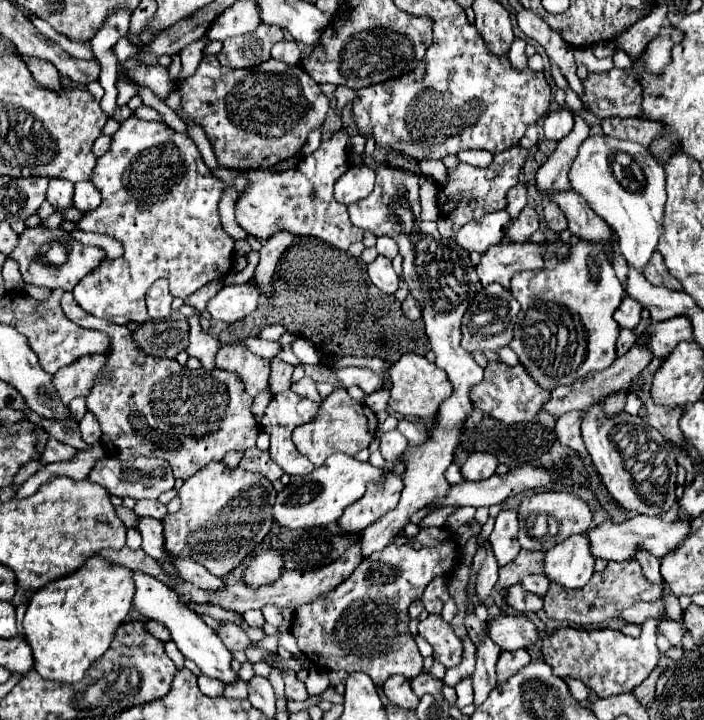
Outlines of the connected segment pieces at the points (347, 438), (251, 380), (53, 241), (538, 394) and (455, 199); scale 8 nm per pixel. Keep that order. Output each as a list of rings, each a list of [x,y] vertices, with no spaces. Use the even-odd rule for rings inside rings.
[[[339,386],[323,400],[321,410],[311,424],[303,424],[303,426],[295,428],[293,442],[303,456],[307,456],[315,466],[321,466],[335,452],[355,456],[359,450],[369,446],[375,432],[377,432],[375,412],[371,408],[367,408],[365,404],[349,398],[347,390],[343,386]]]
[[[239,344],[223,346],[215,356],[215,366],[221,370],[235,372],[243,380],[249,396],[273,394],[271,384],[269,384],[271,362],[251,354],[247,348]]]
[[[43,226],[39,228],[27,228],[21,236],[19,236],[19,242],[15,246],[15,250],[9,254],[9,258],[17,260],[19,262],[19,272],[25,280],[25,284],[35,284],[35,286],[47,286],[49,290],[55,290],[55,288],[61,288],[65,292],[71,292],[75,288],[75,284],[87,274],[91,272],[103,258],[103,250],[101,248],[95,248],[95,246],[83,246],[75,240],[71,240],[67,236],[65,230],[47,230]],[[63,246],[65,250],[65,260],[61,264],[53,264],[53,258],[51,258],[51,250],[53,248],[59,248]]]
[[[489,362],[489,366],[485,368],[483,382],[471,390],[471,400],[475,402],[475,408],[483,410],[485,414],[505,424],[525,422],[533,418],[543,408],[543,404],[549,400],[549,396],[551,392],[547,392],[545,388],[539,388],[539,384],[535,384],[531,376],[527,376],[527,370],[523,370],[521,364],[507,366],[501,362]]]
[[[513,146],[507,152],[499,152],[487,168],[475,168],[469,164],[459,164],[457,168],[449,170],[447,184],[437,194],[437,204],[441,214],[453,220],[453,230],[461,228],[463,224],[481,218],[487,212],[497,212],[505,208],[505,194],[511,186],[517,184],[517,174],[527,158],[527,150],[521,146]]]

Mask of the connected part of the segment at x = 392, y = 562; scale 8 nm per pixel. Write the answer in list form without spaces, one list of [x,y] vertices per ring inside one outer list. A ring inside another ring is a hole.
[[[419,528],[415,538],[409,538],[407,544],[395,546],[389,544],[381,552],[373,552],[367,556],[355,572],[343,580],[335,590],[327,592],[327,596],[319,596],[311,604],[303,604],[293,618],[291,634],[297,638],[299,650],[309,656],[323,670],[345,670],[345,672],[365,672],[373,678],[373,682],[383,684],[389,676],[401,674],[405,678],[415,678],[423,672],[423,656],[415,650],[415,642],[409,632],[409,614],[407,608],[411,602],[419,600],[427,584],[435,578],[451,578],[455,568],[461,562],[461,546],[455,544],[455,534],[447,528]],[[419,542],[423,548],[415,550],[411,544]]]

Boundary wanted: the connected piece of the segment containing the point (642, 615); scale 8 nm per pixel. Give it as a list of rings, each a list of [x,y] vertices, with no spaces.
[[[659,598],[657,602],[639,602],[621,612],[621,620],[633,622],[633,624],[643,624],[643,620],[647,620],[647,618],[667,618],[663,598]]]

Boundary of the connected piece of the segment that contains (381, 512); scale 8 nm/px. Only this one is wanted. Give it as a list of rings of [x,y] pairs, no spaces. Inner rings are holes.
[[[387,472],[383,488],[375,488],[371,484],[367,494],[343,512],[343,516],[337,522],[341,532],[343,534],[359,534],[367,526],[371,526],[375,520],[385,516],[389,510],[393,510],[397,506],[401,488],[403,488],[401,478],[395,476],[393,472]]]

